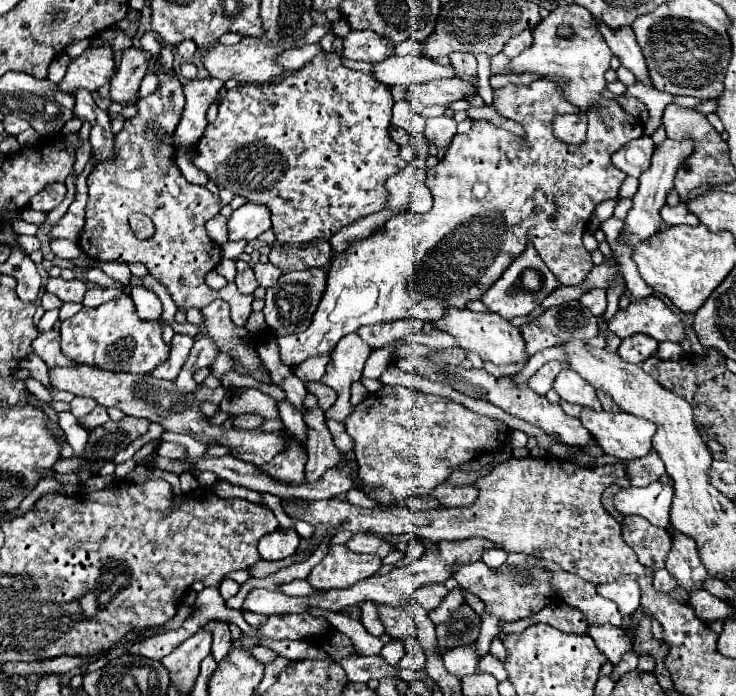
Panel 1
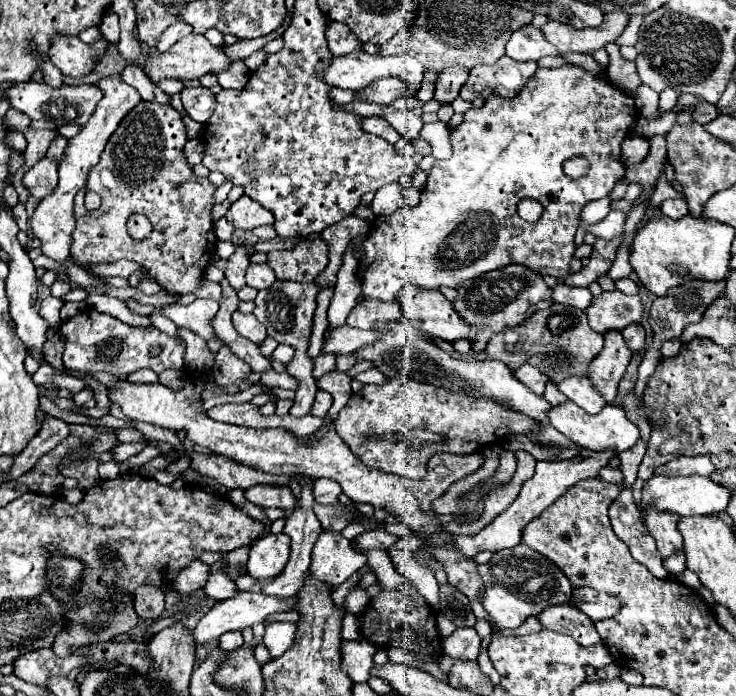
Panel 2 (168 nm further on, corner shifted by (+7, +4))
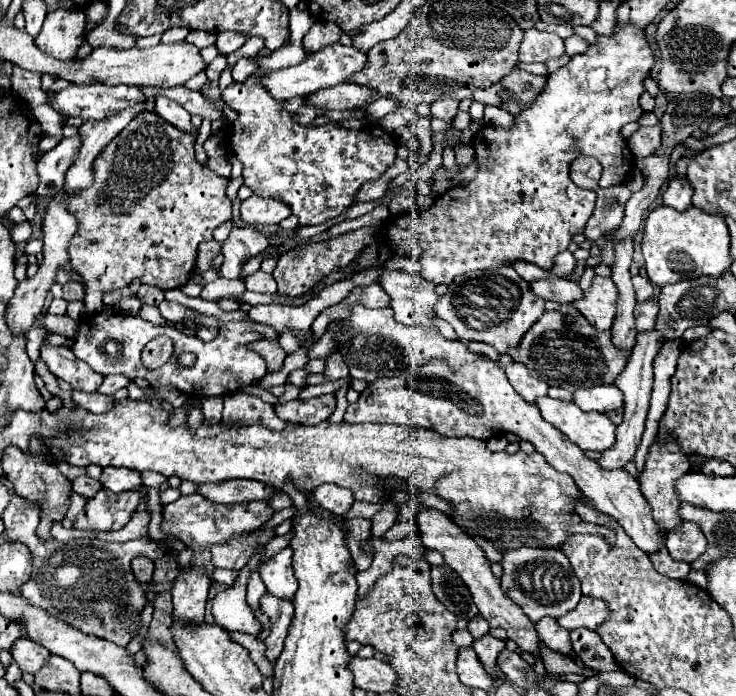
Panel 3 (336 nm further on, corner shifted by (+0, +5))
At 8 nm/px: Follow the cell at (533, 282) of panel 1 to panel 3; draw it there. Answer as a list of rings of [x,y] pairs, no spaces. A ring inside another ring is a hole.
[[[502,266],[498,270],[476,270],[456,276],[448,292],[434,304],[434,312],[438,318],[450,322],[460,340],[484,342],[506,354],[508,348],[520,344],[520,338],[544,314],[544,300],[530,292],[528,282],[512,266]]]

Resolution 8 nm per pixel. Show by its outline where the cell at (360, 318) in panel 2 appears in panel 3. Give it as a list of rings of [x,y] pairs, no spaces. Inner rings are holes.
[[[378,282],[370,286],[356,286],[352,294],[346,298],[346,302],[356,302],[366,308],[388,308],[388,298],[386,292],[382,292],[382,286]]]

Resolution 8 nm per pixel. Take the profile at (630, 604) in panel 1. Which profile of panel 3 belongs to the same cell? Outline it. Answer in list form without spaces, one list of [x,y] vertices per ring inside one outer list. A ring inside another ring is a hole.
[[[582,596],[578,606],[570,614],[560,616],[556,622],[566,630],[576,630],[576,628],[596,630],[596,626],[602,624],[606,616],[608,616],[608,606],[602,600]]]

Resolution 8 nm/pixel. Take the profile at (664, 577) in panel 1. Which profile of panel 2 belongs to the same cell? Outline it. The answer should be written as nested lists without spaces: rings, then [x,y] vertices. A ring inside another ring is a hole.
[[[673,555],[669,559],[663,561],[663,567],[669,571],[669,575],[673,577],[681,577],[681,573],[685,571],[685,555]]]

